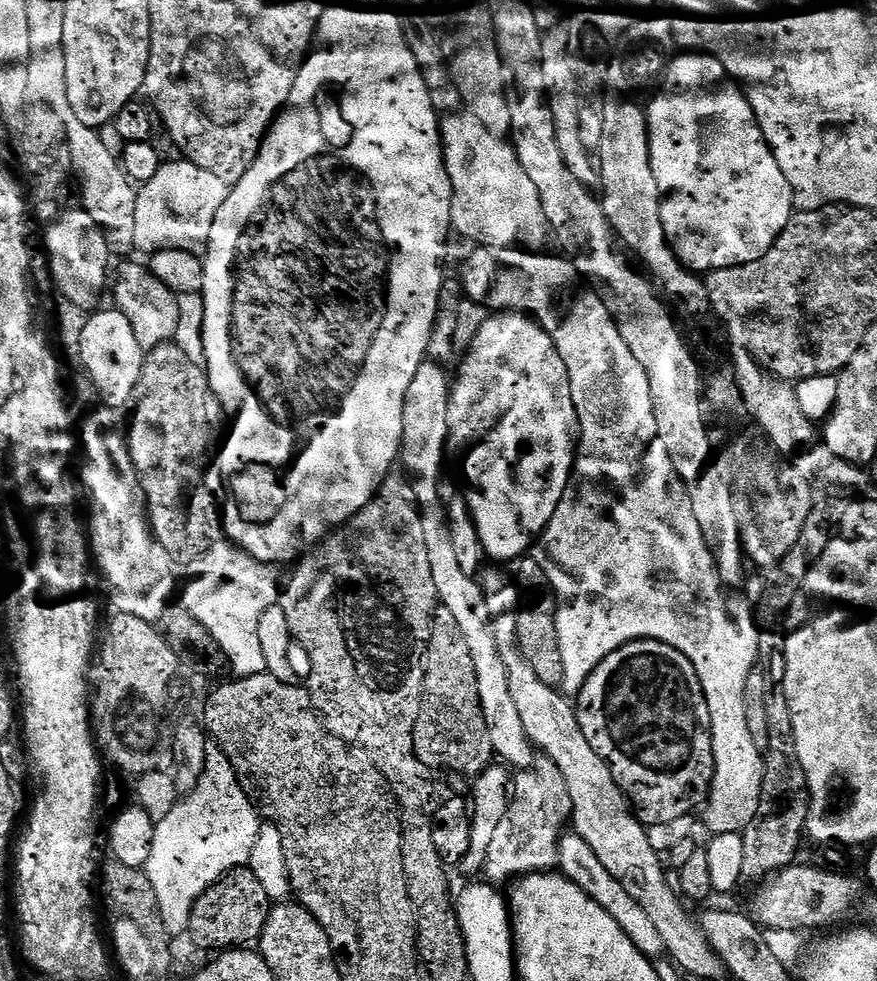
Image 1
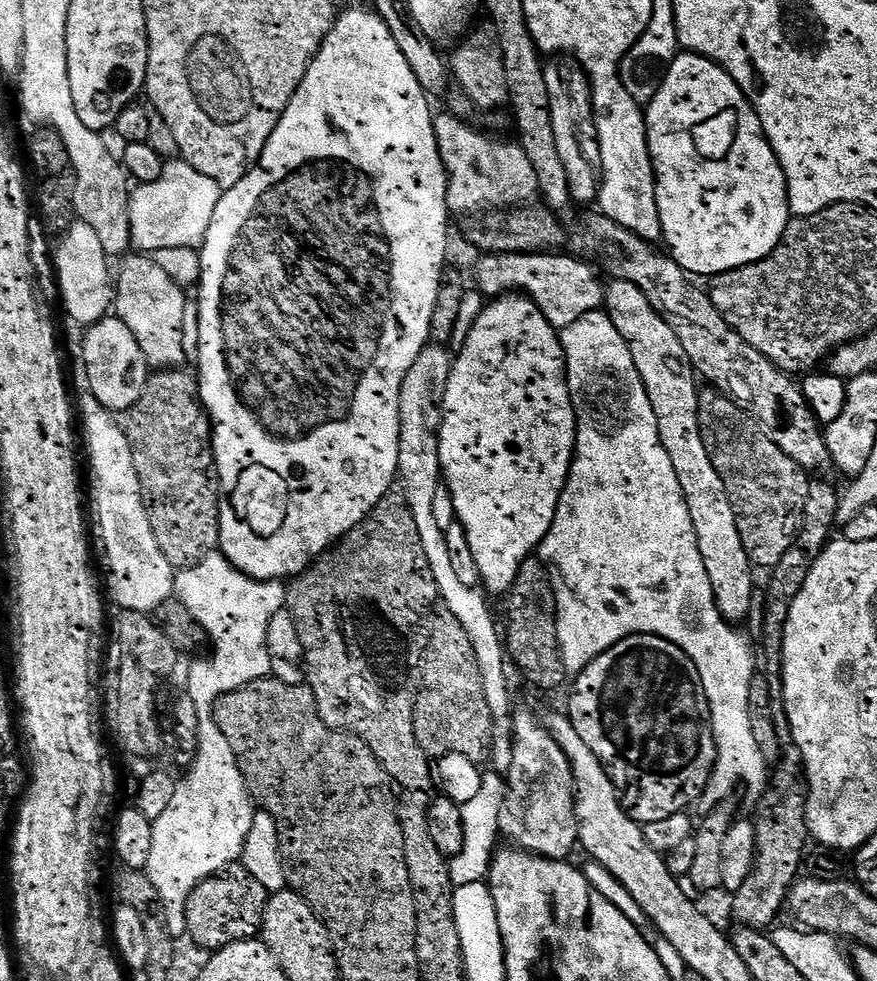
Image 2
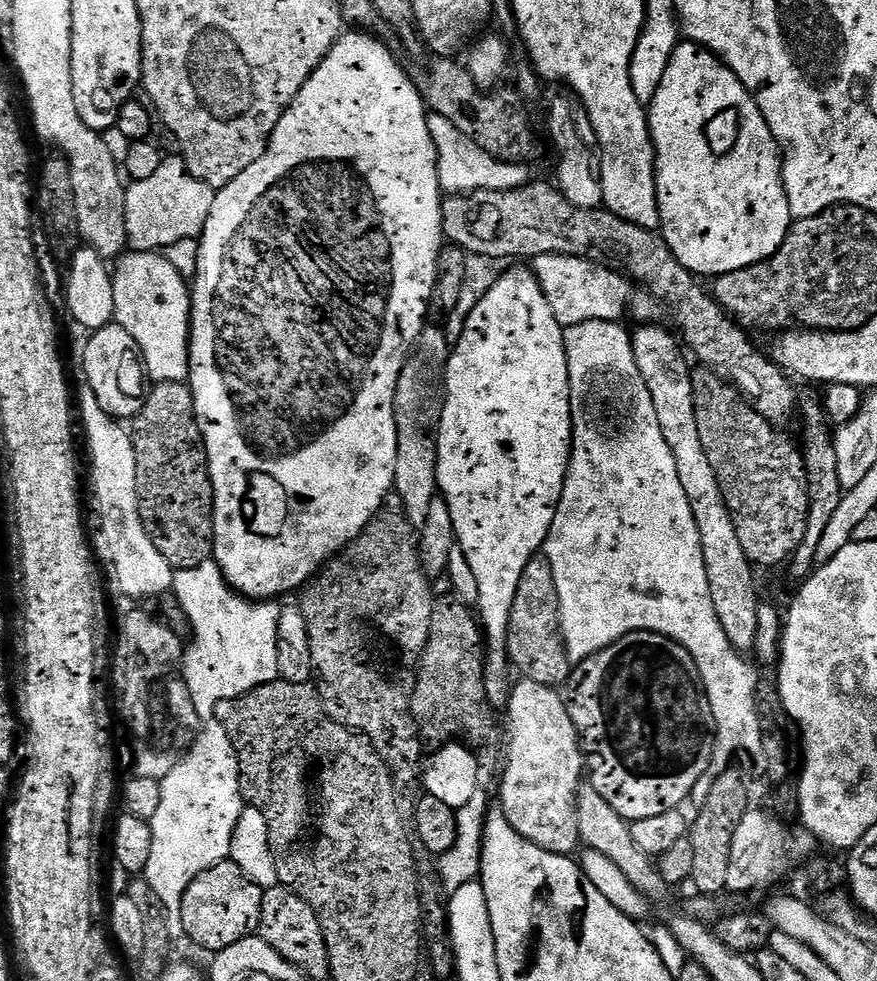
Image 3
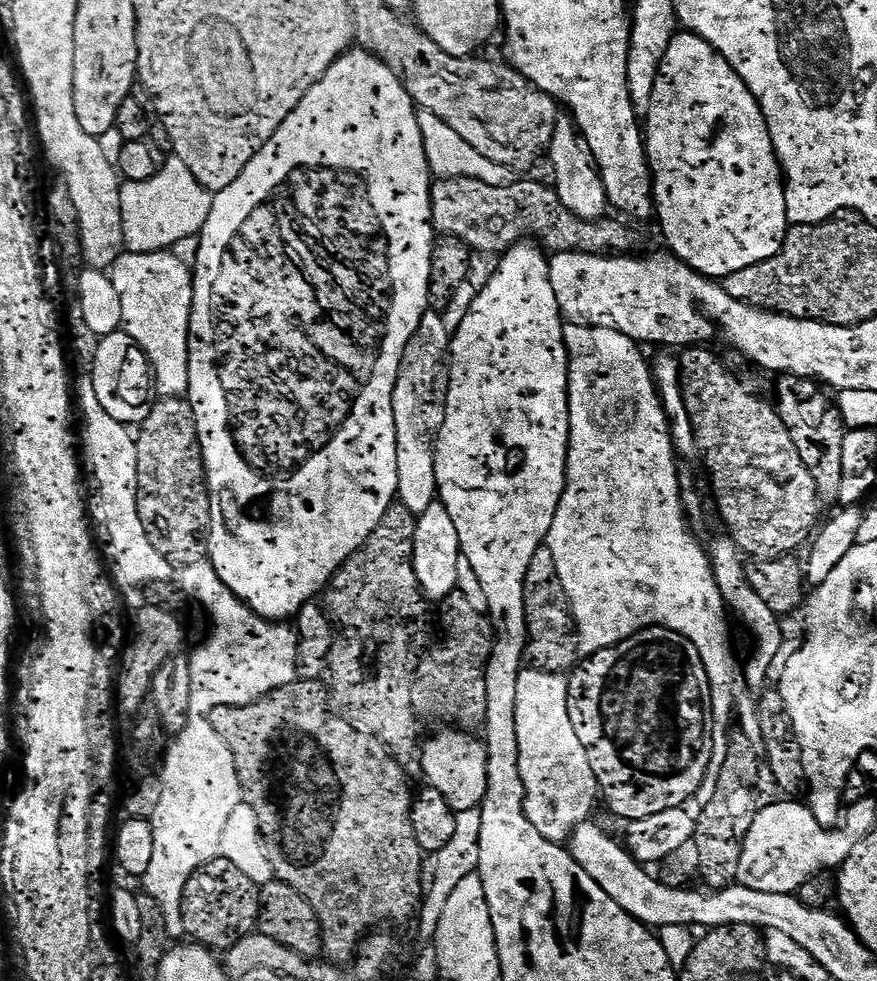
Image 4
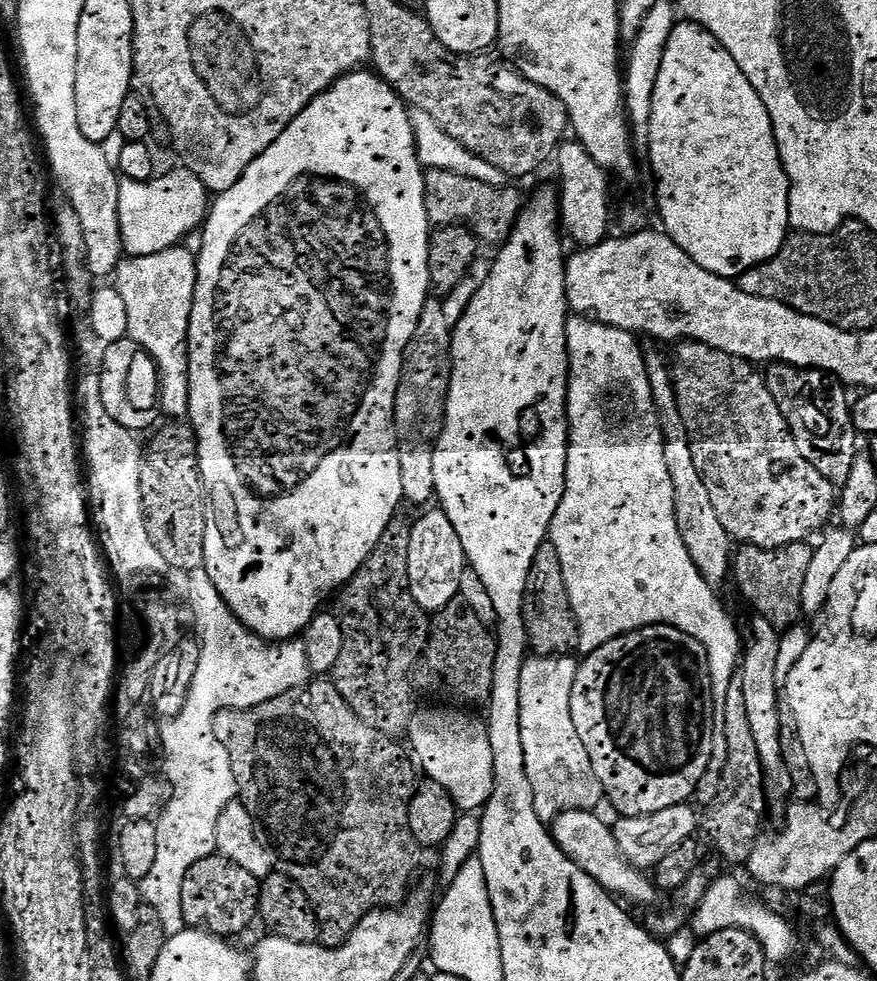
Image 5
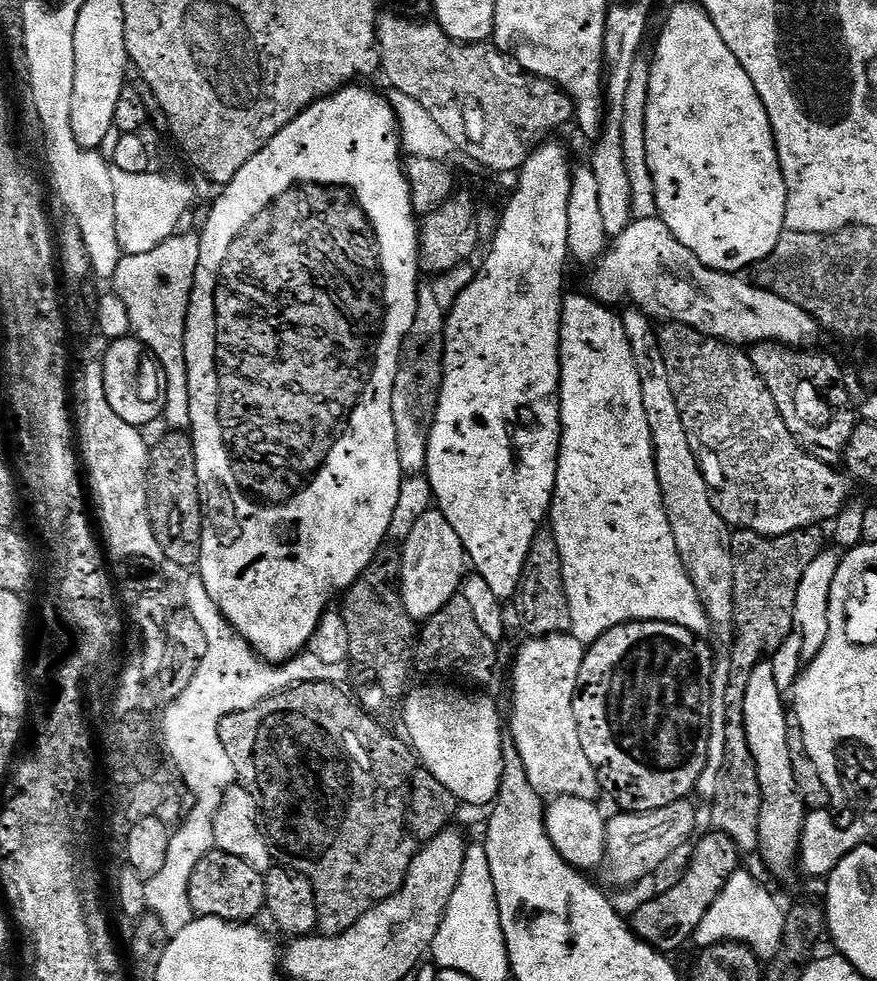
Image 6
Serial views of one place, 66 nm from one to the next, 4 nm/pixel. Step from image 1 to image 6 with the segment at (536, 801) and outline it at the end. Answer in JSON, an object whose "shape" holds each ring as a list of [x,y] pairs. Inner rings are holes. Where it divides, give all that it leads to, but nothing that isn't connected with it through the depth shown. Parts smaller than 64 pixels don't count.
{"shape":[[[570,634],[538,636],[525,641],[516,652],[516,665],[512,668],[510,740],[518,754],[522,754],[526,778],[530,778],[530,786],[545,798],[573,796],[599,801],[600,779],[590,758],[586,758],[586,750],[582,750],[578,718],[574,718],[572,705],[586,646]]]}

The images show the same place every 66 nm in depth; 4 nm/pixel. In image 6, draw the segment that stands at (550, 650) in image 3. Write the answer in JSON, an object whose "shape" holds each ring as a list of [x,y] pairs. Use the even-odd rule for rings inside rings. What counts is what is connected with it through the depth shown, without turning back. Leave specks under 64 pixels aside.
{"shape":[[[542,530],[534,538],[530,546],[530,554],[526,554],[526,566],[520,579],[520,620],[528,631],[529,637],[558,636],[572,631],[570,618],[570,602],[566,598],[566,586],[562,574],[562,558],[558,554],[558,542],[551,531]]]}

